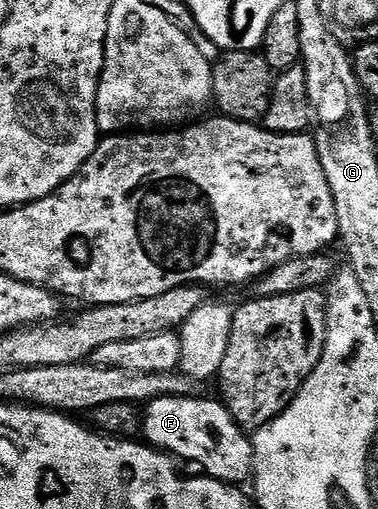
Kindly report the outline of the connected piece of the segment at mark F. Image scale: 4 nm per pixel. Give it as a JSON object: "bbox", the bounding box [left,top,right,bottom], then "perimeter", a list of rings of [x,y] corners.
{"bbox":[142,396,252,483],"perimeter":[[[192,396],[159,397],[147,402],[142,409],[143,440],[151,448],[159,450],[165,455],[171,455],[173,458],[181,457],[182,460],[197,465],[200,468],[197,470],[203,471],[216,481],[225,483],[247,482],[252,466],[252,442],[249,434],[240,428],[240,424],[233,419],[228,409],[219,400],[203,401],[200,397]]]}

